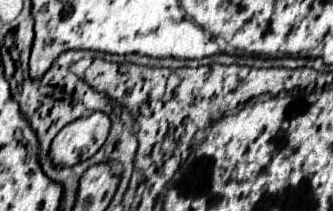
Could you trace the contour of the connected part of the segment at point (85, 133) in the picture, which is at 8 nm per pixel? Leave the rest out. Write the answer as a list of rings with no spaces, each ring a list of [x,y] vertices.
[[[103,111],[83,115],[65,125],[51,143],[53,163],[77,165],[99,151],[111,129],[111,119]]]

